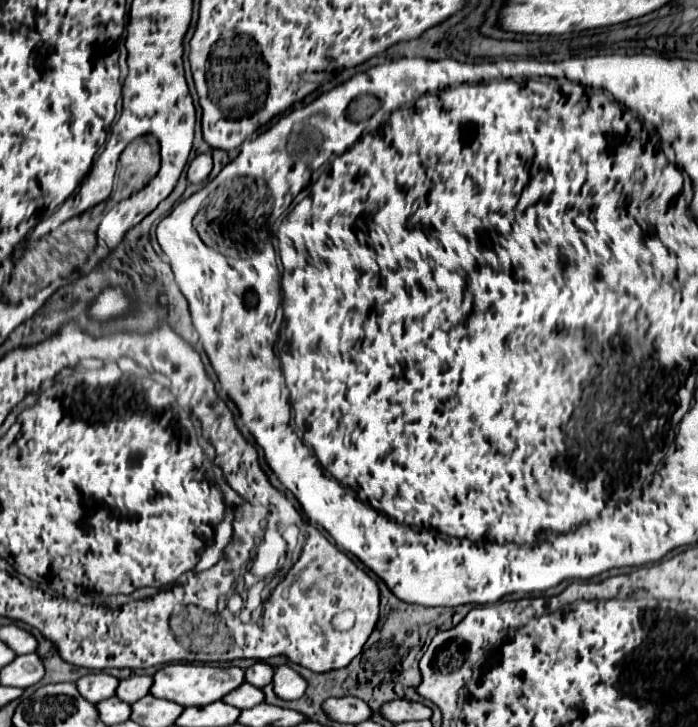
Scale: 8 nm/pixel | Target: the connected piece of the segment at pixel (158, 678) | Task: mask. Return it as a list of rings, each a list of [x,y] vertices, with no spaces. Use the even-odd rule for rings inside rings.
[[[167,664],[153,676],[153,688],[151,694],[157,698],[165,698],[171,702],[177,702],[181,706],[205,706],[215,700],[221,700],[231,690],[239,688],[245,682],[245,670],[237,666],[221,668],[221,666],[209,666],[209,664]]]

